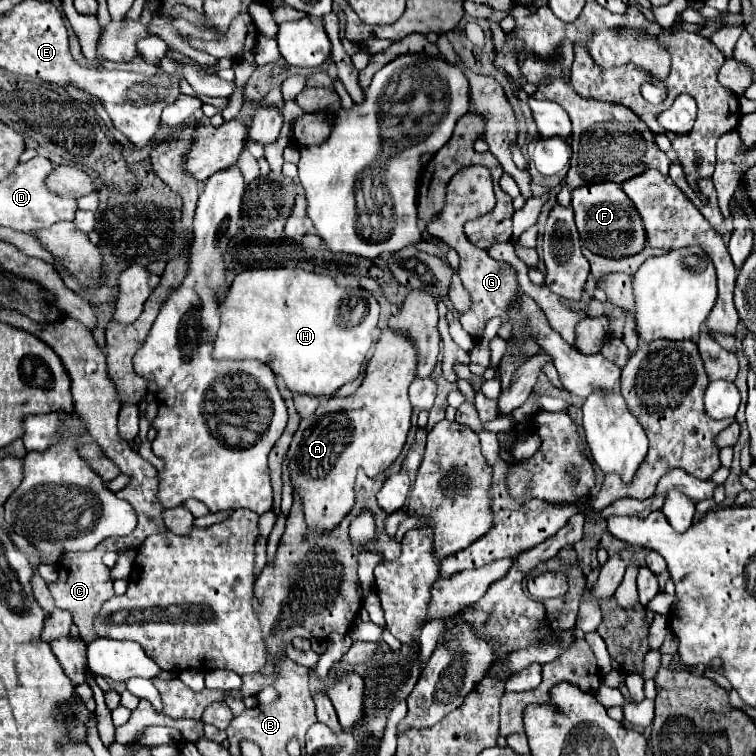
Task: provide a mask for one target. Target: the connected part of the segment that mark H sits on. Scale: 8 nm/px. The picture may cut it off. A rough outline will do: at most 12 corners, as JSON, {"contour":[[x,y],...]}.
{"contour":[[302,268],[240,272],[216,358],[294,394],[360,374],[380,306]]}

